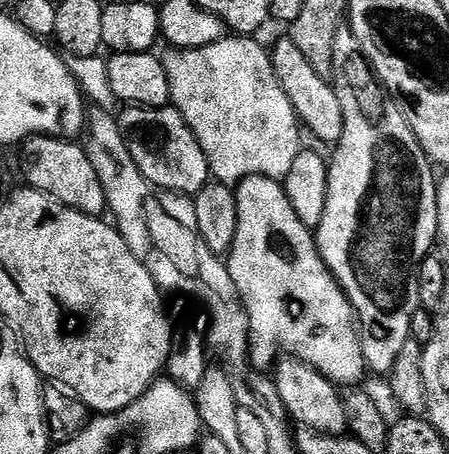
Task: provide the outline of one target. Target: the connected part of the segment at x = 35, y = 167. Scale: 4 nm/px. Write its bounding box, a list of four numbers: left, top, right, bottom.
[21,136,107,216]

